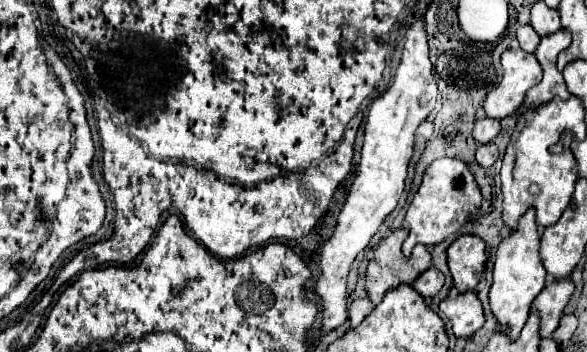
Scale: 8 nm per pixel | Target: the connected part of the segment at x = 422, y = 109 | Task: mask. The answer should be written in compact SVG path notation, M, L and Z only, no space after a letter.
M416 18L416 22L406 32L406 44L402 52L400 66L396 70L392 86L374 100L364 134L364 146L360 156L360 166L356 178L348 190L346 204L338 216L336 230L332 238L324 244L320 256L322 276L318 278L314 290L320 294L322 306L322 328L338 328L346 320L346 282L350 266L360 252L370 244L372 236L378 232L388 214L398 206L404 192L404 182L408 174L408 164L414 152L414 134L420 122L434 110L438 98L438 84L432 74L432 64L428 60L428 32L426 20Z

